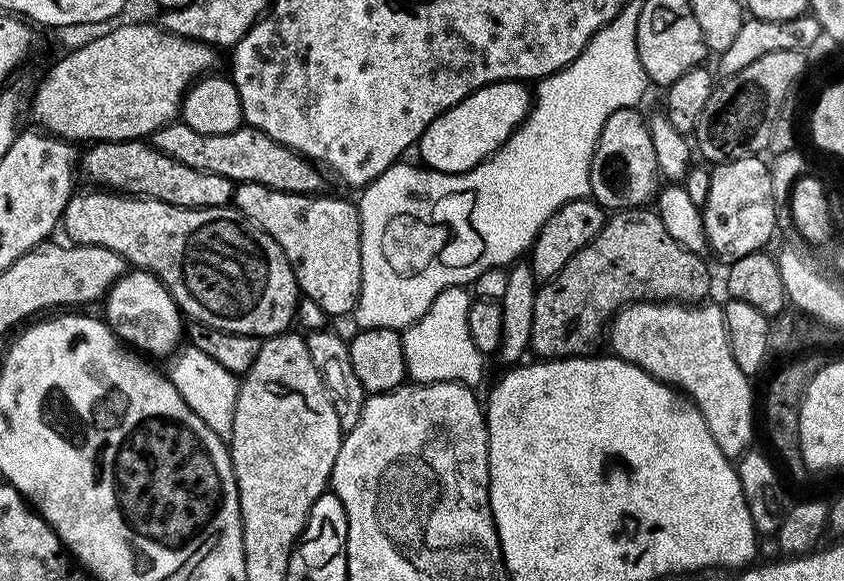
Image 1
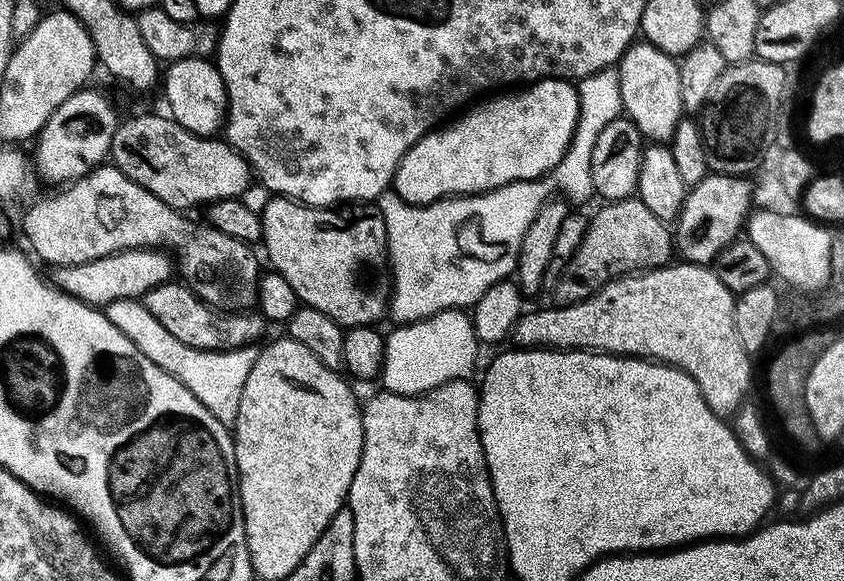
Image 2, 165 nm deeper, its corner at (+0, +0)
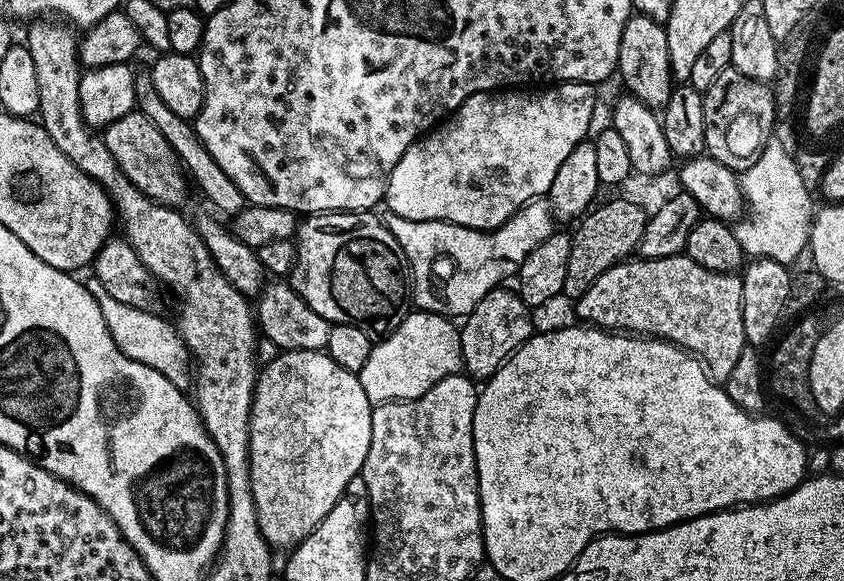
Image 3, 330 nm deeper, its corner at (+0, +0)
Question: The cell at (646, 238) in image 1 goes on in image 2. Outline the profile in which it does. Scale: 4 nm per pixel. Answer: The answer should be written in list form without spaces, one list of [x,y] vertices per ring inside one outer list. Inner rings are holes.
[[[629,198],[604,202],[601,205],[596,213],[591,213],[588,229],[578,246],[578,250],[574,250],[574,254],[560,272],[560,281],[554,286],[557,305],[577,304],[593,296],[609,280],[616,280],[620,276],[649,272],[652,268],[664,268],[667,264],[673,263],[673,229],[665,221],[658,219],[643,202],[638,198]]]

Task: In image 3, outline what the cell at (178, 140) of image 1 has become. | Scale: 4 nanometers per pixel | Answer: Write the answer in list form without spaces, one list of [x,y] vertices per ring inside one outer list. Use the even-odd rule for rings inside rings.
[[[133,110],[108,125],[103,129],[102,139],[122,174],[126,174],[126,178],[130,178],[133,186],[142,190],[144,196],[169,206],[180,206],[187,198],[190,180],[181,165],[181,160],[166,138],[159,133],[157,126],[154,126],[154,122],[139,110]]]

